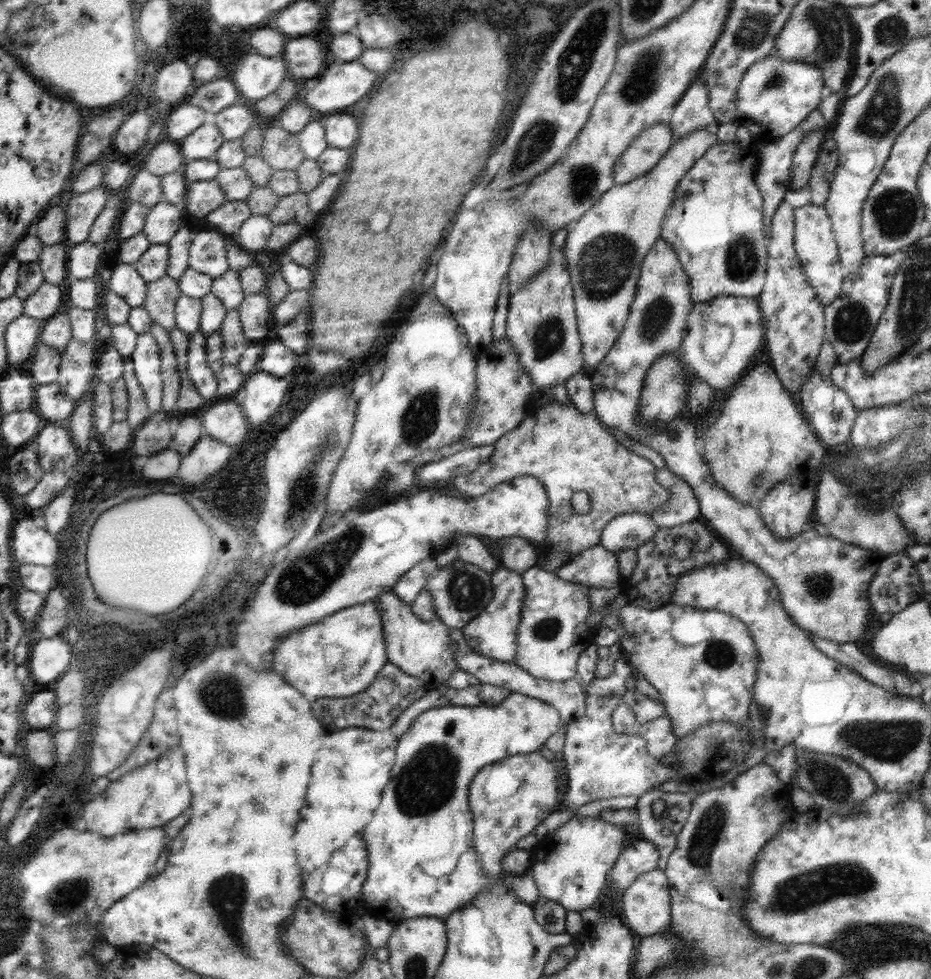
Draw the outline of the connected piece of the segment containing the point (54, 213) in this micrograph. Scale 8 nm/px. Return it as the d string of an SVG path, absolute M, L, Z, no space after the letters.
M56 204L51 206L50 210L41 212L38 222L34 222L34 226L32 226L32 233L38 236L44 246L66 242L65 209L58 208Z

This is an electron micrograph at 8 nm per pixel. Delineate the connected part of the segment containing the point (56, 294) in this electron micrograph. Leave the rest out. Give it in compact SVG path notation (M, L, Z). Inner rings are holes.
M44 282L36 292L23 300L23 314L39 321L45 321L58 312L60 302L62 302L60 285Z

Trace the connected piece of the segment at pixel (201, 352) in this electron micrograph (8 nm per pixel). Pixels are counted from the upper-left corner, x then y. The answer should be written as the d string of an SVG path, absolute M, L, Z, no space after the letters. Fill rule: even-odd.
M202 331L189 335L187 371L200 396L204 400L210 400L218 394L217 374L208 366L205 346L206 336Z

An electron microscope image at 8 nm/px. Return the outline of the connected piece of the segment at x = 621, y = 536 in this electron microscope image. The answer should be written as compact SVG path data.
M622 513L606 523L599 546L615 554L625 549L637 550L658 529L659 526L647 513Z

